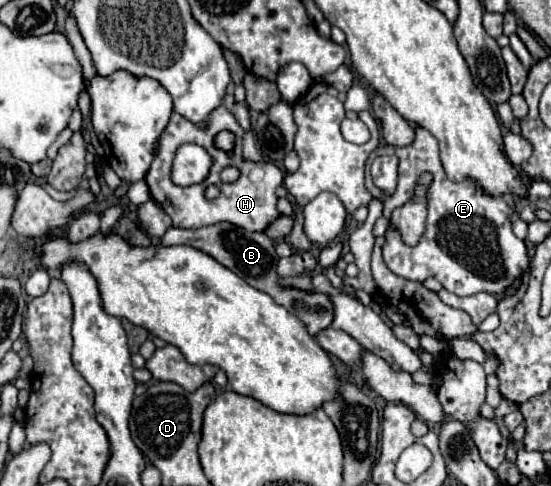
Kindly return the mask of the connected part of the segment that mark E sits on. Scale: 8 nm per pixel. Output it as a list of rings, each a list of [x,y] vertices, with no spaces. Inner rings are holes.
[[[416,127],[416,139],[410,145],[400,149],[374,149],[370,153],[366,161],[366,189],[378,199],[382,199],[384,193],[372,183],[368,171],[374,157],[378,155],[398,155],[400,159],[398,191],[392,197],[384,199],[386,219],[390,219],[390,213],[396,207],[402,207],[412,197],[420,173],[430,171],[434,175],[428,193],[430,203],[428,203],[426,233],[422,235],[422,241],[416,247],[408,247],[402,239],[398,239],[398,235],[386,235],[386,243],[382,247],[384,261],[396,275],[402,275],[410,281],[424,281],[428,277],[434,277],[450,293],[468,297],[482,291],[490,295],[500,295],[528,271],[530,257],[526,243],[514,235],[510,223],[510,215],[514,213],[514,197],[510,193],[492,197],[486,195],[472,179],[450,181],[438,159],[436,139],[426,129]]]

